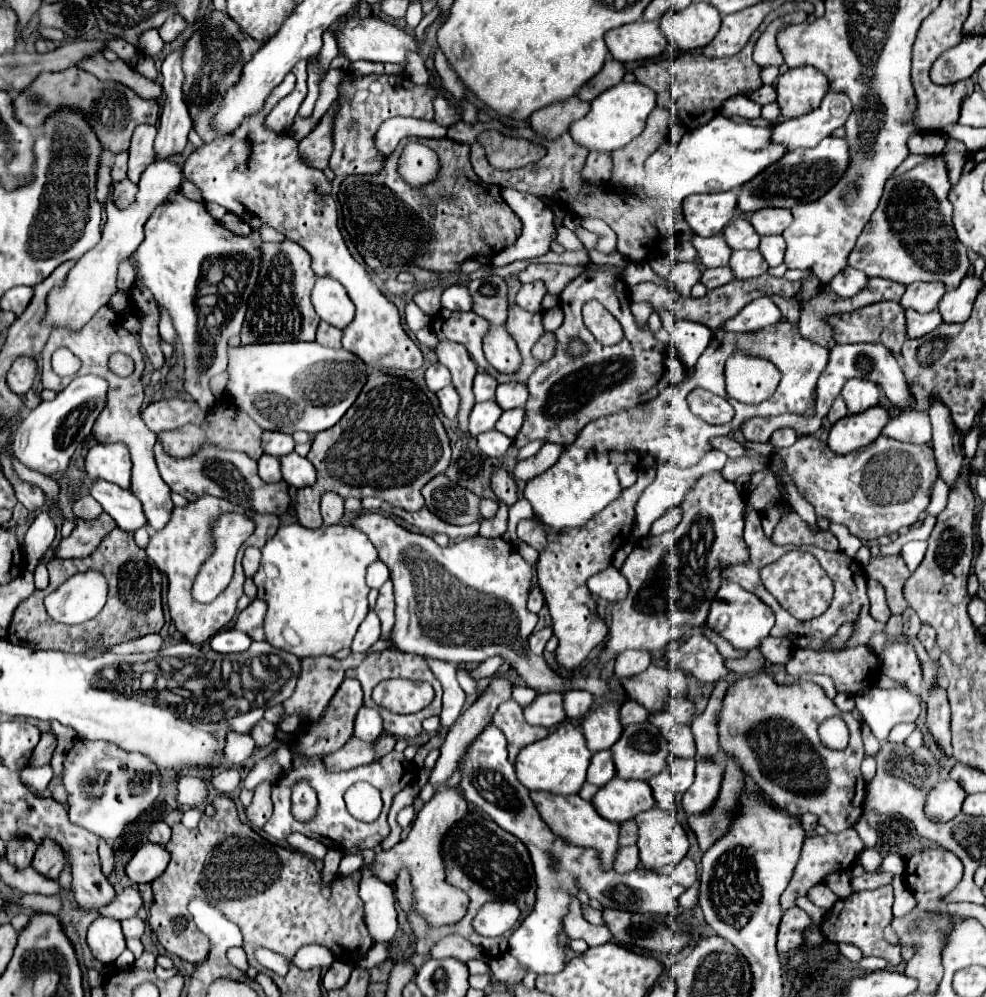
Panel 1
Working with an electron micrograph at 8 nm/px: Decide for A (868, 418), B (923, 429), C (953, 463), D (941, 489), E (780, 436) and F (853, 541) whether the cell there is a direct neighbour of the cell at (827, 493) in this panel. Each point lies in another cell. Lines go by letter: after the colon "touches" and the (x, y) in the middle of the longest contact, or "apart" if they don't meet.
A: touches (850, 451)
B: touches (905, 441)
C: touches (935, 460)
D: touches (931, 493)
E: touches (786, 447)
F: touches (849, 530)

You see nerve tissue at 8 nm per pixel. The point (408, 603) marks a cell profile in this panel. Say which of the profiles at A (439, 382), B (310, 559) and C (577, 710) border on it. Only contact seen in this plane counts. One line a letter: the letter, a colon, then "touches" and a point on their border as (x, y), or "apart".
A: apart
B: touches (367, 537)
C: touches (583, 689)

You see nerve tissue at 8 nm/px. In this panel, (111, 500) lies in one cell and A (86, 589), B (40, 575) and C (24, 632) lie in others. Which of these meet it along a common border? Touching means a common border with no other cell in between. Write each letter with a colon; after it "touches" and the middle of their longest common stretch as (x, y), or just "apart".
A: apart
B: apart
C: touches (124, 531)

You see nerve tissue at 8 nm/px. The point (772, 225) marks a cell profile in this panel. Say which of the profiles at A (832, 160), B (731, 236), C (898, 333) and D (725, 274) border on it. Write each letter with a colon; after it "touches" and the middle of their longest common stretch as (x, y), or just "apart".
A: touches (769, 208)
B: touches (753, 226)
C: apart
D: apart

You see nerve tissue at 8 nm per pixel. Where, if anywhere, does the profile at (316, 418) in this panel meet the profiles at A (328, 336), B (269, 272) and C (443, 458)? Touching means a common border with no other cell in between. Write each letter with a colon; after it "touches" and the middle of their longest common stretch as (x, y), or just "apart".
A: touches (327, 346)
B: touches (271, 342)
C: touches (349, 406)

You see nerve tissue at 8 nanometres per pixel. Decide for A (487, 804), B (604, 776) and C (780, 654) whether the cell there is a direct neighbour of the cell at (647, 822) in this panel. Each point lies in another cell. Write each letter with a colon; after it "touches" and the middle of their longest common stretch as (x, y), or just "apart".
A: touches (650, 869)
B: apart
C: apart

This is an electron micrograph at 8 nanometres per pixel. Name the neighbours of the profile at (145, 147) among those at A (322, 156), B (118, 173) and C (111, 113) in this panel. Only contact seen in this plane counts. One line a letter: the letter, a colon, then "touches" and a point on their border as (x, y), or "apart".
A: apart
B: touches (126, 163)
C: touches (135, 128)

